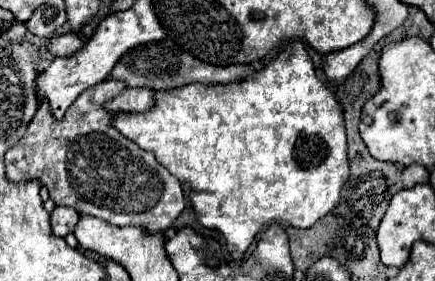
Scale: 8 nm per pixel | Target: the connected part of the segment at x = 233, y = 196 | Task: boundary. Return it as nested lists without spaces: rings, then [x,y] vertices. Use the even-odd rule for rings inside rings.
[[[293,40],[289,42],[267,66],[263,66],[263,70],[259,70],[253,78],[247,78],[243,82],[231,82],[231,84],[223,84],[223,86],[205,86],[205,84],[187,84],[175,90],[159,90],[153,92],[153,100],[155,106],[149,112],[137,114],[137,112],[117,112],[113,116],[113,126],[129,140],[133,140],[139,148],[149,150],[155,154],[157,162],[161,166],[165,166],[183,186],[187,198],[193,204],[193,210],[197,214],[197,220],[201,222],[203,228],[213,228],[217,232],[221,232],[221,236],[227,242],[227,250],[231,254],[231,258],[235,262],[239,262],[243,258],[243,254],[247,252],[247,248],[251,246],[253,238],[257,236],[257,232],[261,232],[263,228],[269,226],[269,222],[291,222],[291,226],[295,228],[311,228],[319,218],[323,218],[325,214],[329,214],[341,198],[341,188],[347,182],[347,174],[349,174],[349,166],[347,166],[347,138],[345,138],[345,122],[343,122],[343,112],[341,106],[335,98],[335,94],[325,86],[325,82],[321,82],[315,76],[315,68],[313,62],[307,54],[307,50],[303,48],[301,40]],[[247,206],[251,206],[251,210],[259,210],[259,214],[251,214],[251,218],[244,218],[244,210]]]

